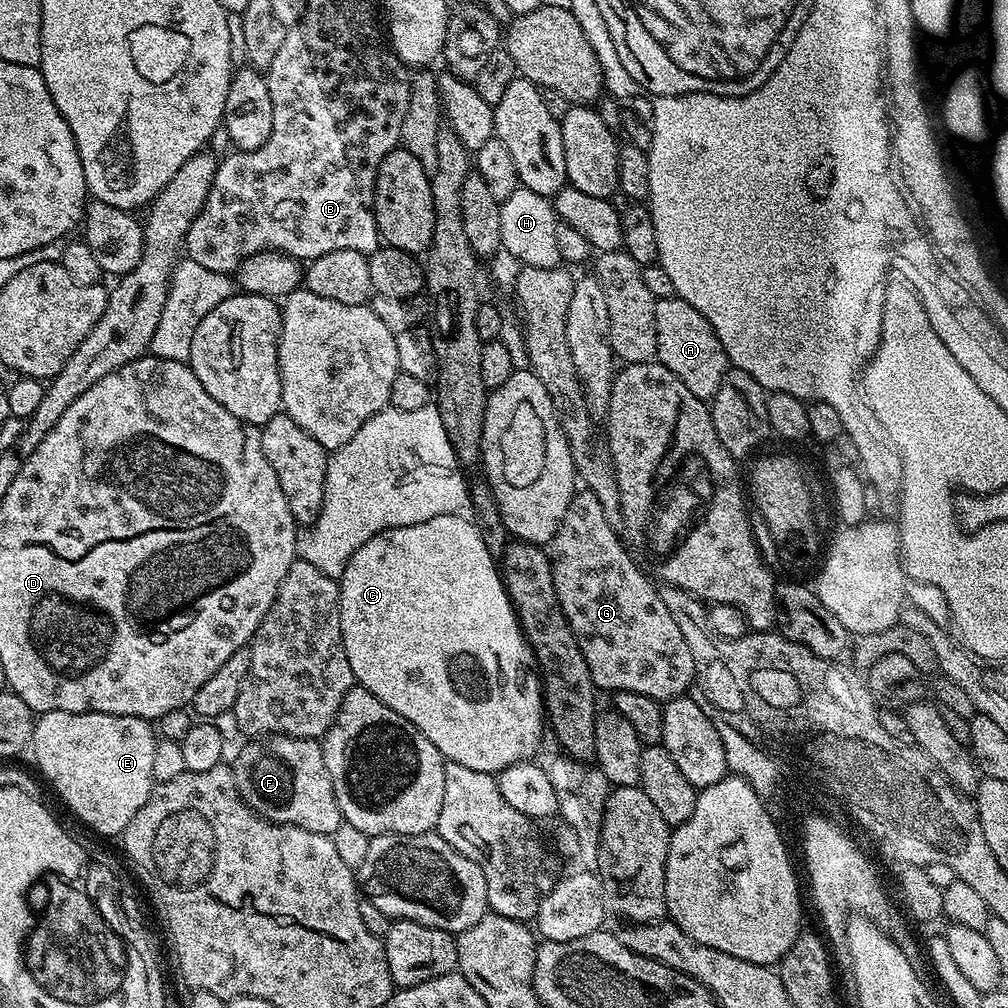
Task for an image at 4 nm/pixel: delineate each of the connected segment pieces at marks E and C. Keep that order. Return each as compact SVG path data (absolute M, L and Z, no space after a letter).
M41 712L35 717L30 741L30 752L36 755L36 764L40 767L40 772L52 783L52 788L68 803L68 808L84 824L89 824L96 832L101 832L104 836L119 837L124 827L138 814L138 810L146 802L150 795L154 781L152 771L154 770L154 746L158 739L157 733L152 733L153 725L142 716L115 716L105 712Z
M453 514L451 516L435 516L426 522L418 522L401 528L388 528L378 533L370 542L366 542L350 558L344 575L339 577L340 586L340 621L342 622L342 638L346 646L346 658L350 658L350 670L355 683L374 694L390 710L402 714L438 750L444 755L445 761L470 766L470 770L499 774L512 764L527 761L536 752L544 732L546 736L546 705L542 676L538 671L536 654L532 645L524 636L524 629L520 626L520 619L516 617L516 607L508 597L508 590L504 586L504 577L498 567L497 557L490 554L486 542L482 538L479 528L467 515Z

